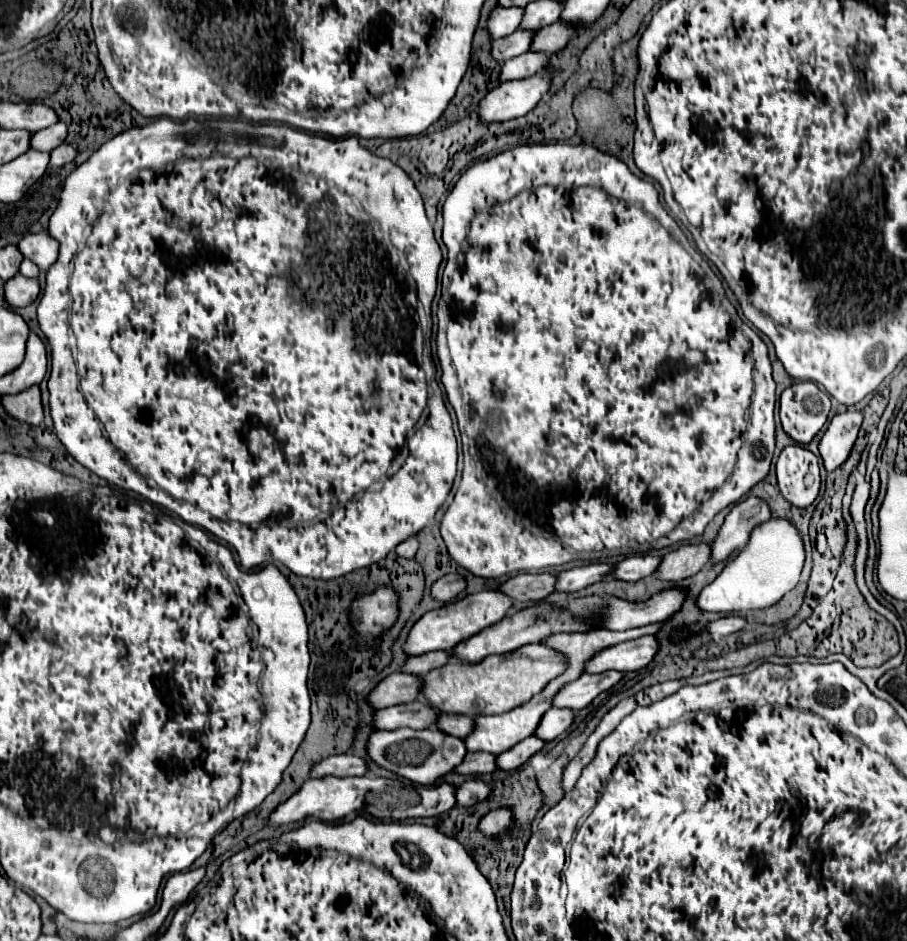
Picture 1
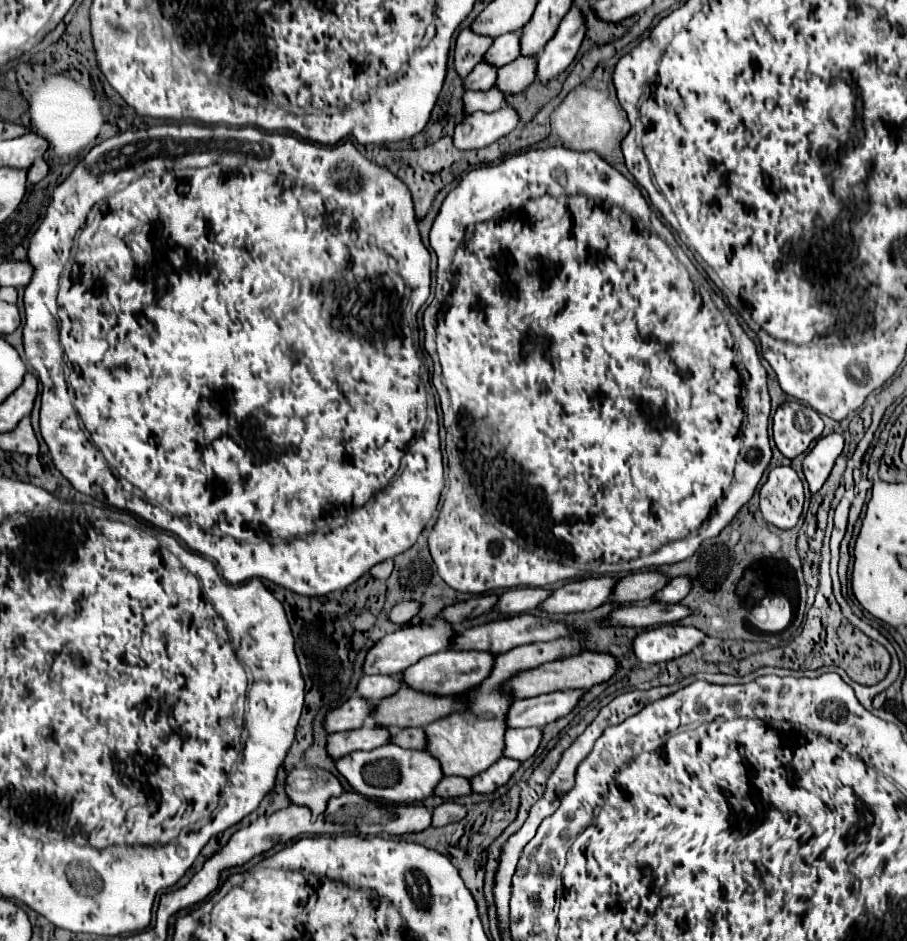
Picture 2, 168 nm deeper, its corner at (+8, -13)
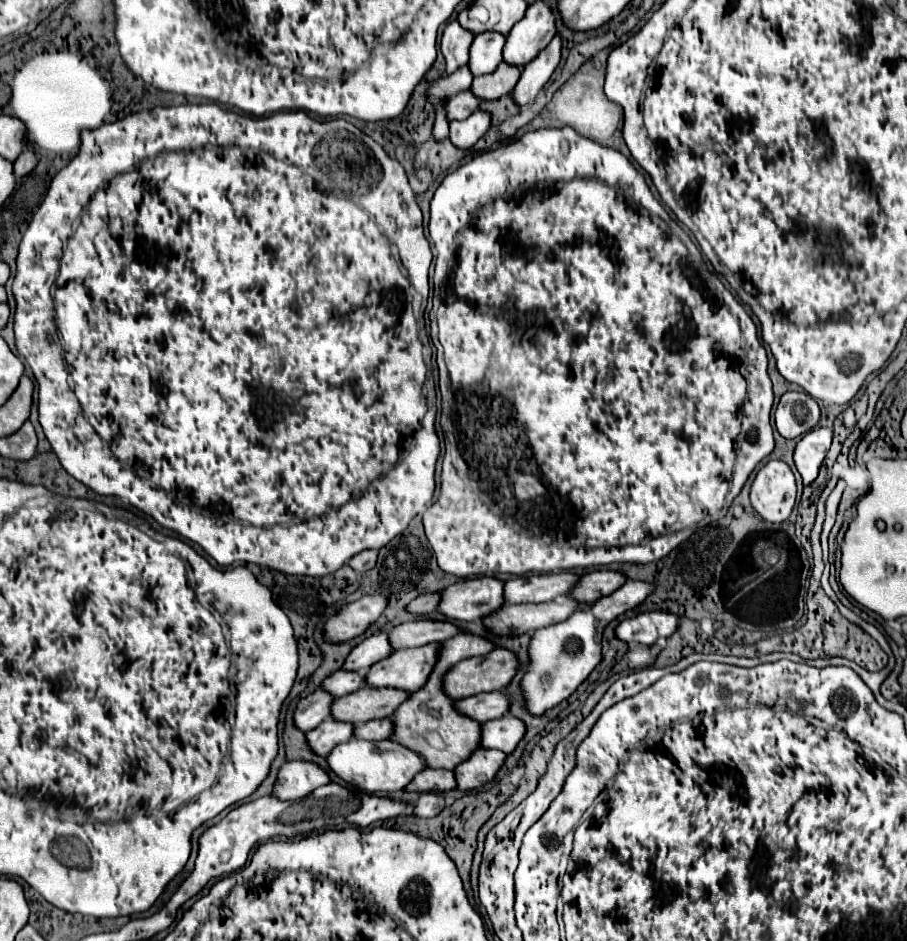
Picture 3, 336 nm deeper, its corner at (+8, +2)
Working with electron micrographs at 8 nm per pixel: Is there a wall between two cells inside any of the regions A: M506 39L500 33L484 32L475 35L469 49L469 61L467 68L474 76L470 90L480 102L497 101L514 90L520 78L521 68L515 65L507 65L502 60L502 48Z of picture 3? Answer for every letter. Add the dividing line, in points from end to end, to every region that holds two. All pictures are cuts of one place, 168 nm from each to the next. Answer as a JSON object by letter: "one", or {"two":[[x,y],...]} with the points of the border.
{"A":{"two":[[502,62],[488,74],[474,77]]}}

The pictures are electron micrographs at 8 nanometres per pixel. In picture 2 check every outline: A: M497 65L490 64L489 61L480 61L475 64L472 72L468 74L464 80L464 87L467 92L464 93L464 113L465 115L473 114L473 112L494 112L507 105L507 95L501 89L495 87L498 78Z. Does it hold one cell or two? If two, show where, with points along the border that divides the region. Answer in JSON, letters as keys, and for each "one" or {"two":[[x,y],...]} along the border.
{"A":{"two":[[494,87],[484,90],[469,89],[467,91]]}}

